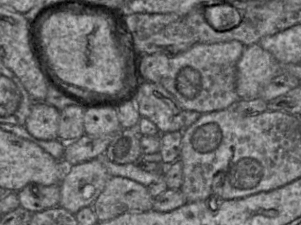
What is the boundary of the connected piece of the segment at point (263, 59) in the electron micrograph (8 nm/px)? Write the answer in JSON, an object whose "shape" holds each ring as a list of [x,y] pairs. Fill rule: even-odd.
{"shape":[[[259,44],[245,46],[237,63],[236,92],[239,100],[260,98],[260,92],[281,72],[281,64]]]}

